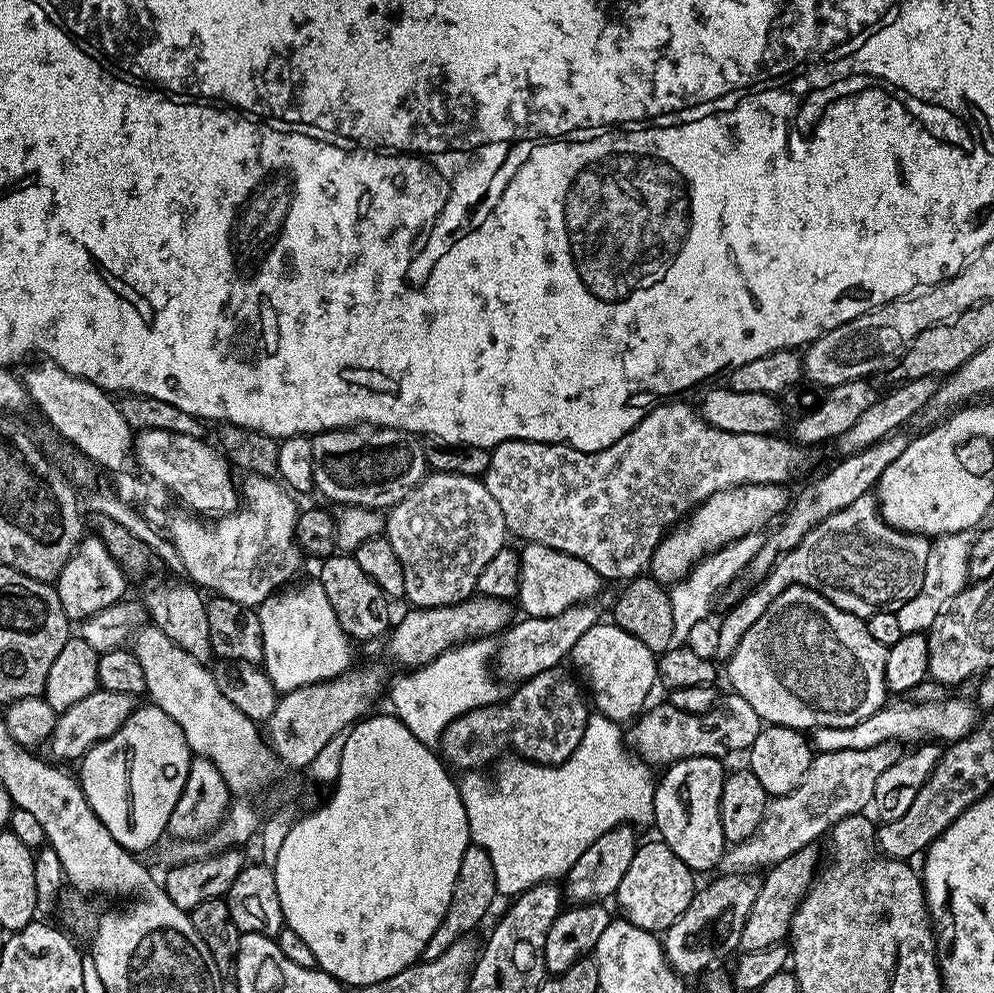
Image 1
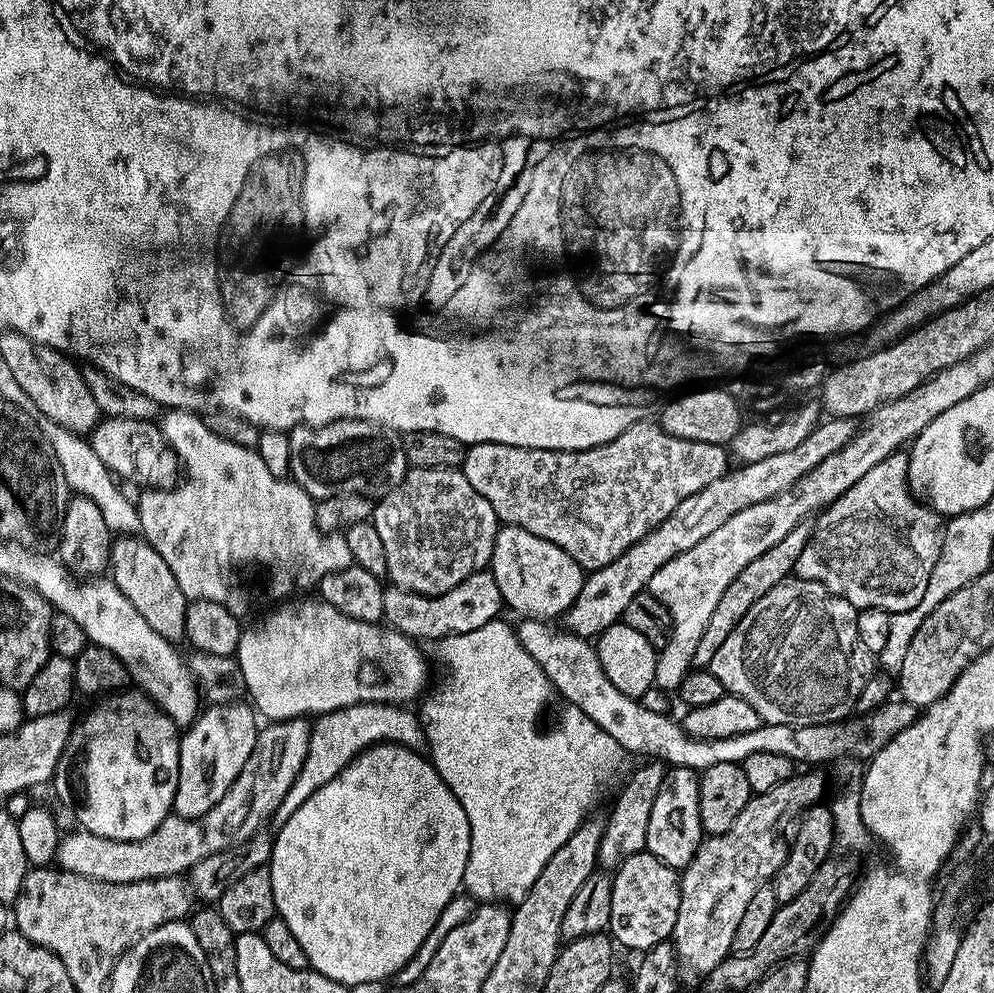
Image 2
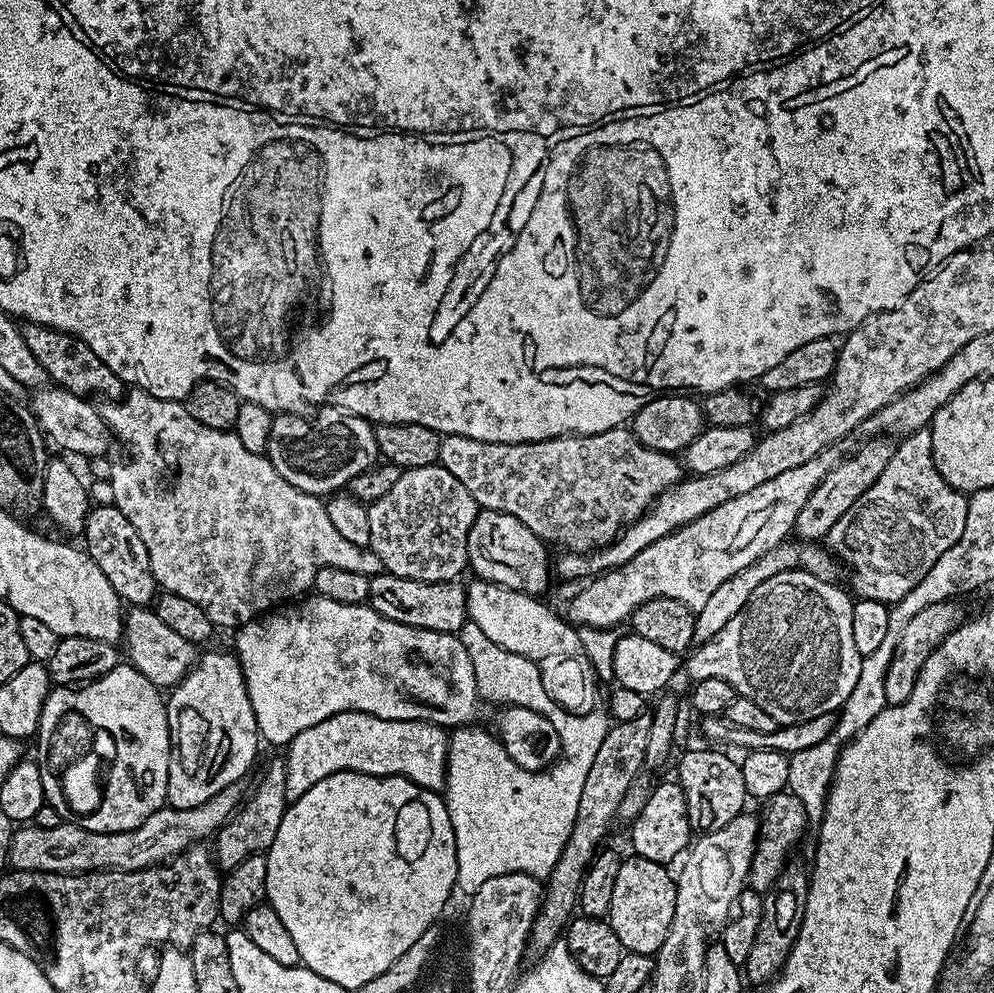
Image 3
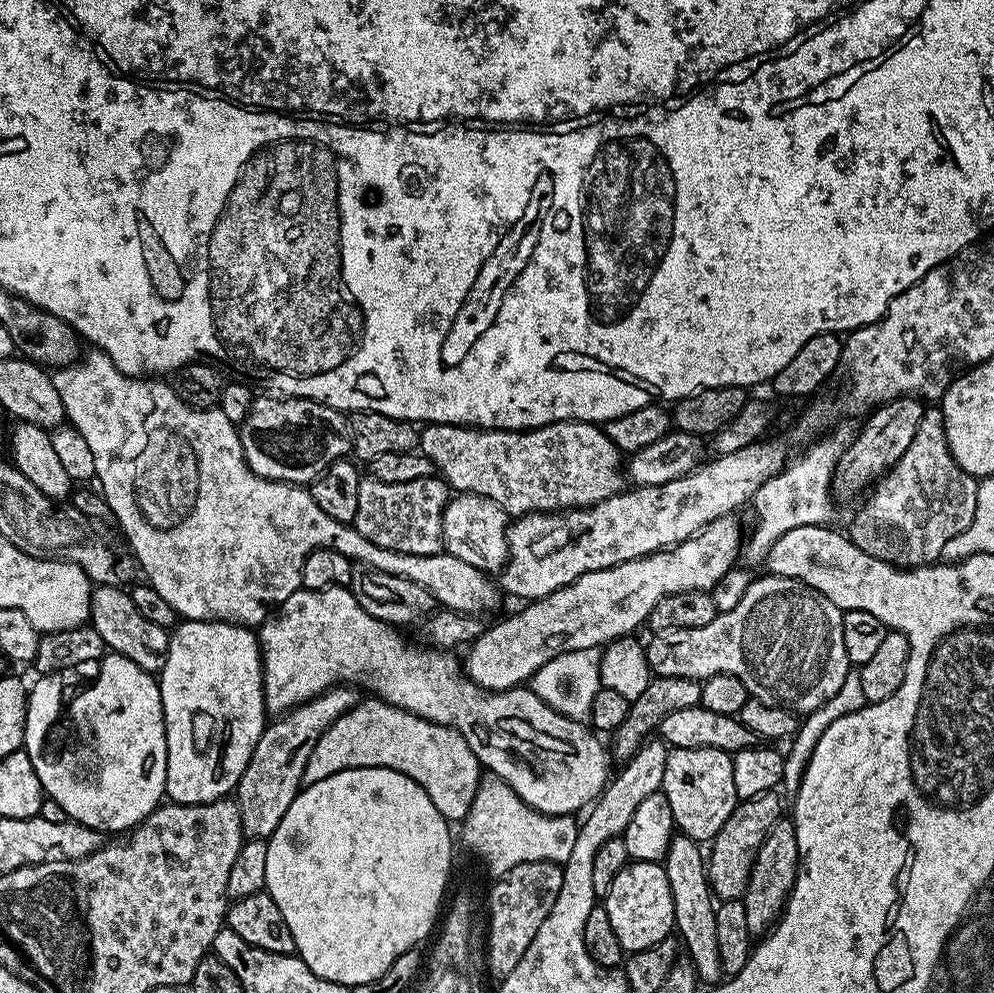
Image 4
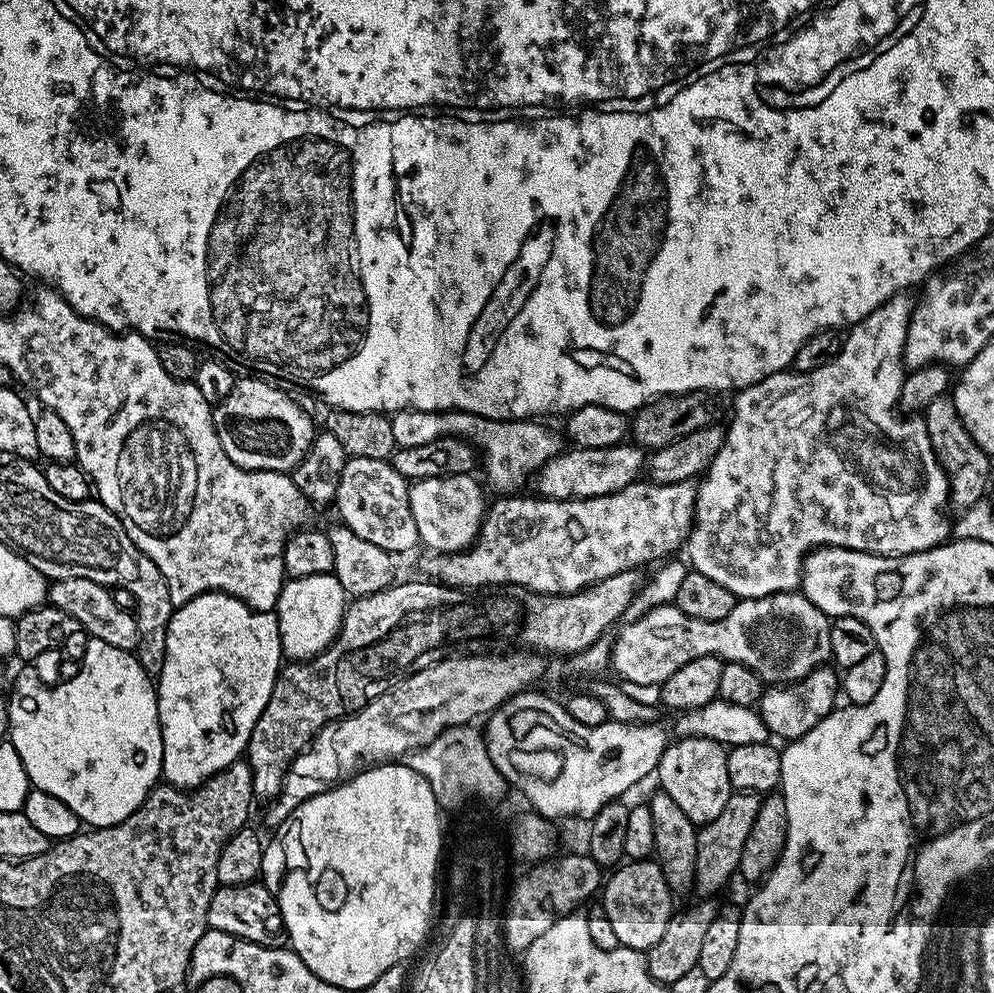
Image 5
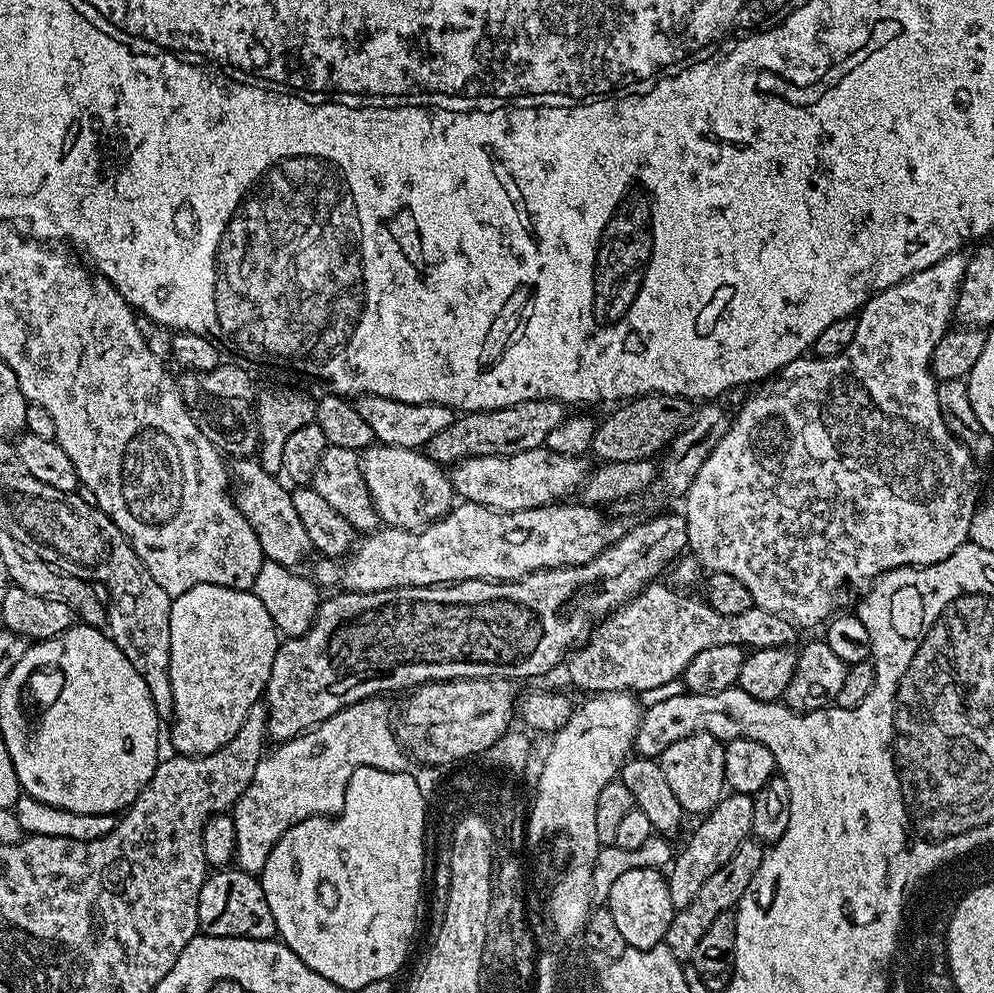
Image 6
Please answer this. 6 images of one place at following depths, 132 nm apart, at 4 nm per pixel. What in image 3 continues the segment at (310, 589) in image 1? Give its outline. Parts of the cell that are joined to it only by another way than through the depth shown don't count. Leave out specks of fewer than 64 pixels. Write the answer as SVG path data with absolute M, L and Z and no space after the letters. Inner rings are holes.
M312 594L299 602L289 603L263 618L246 622L242 627L235 629L234 636L236 636L234 655L240 662L240 669L244 672L250 706L254 706L256 731L263 743L265 740L268 744L287 746L302 730L306 730L310 726L318 726L318 722L322 722L339 712L351 711L369 712L378 718L386 718L387 720L425 720L431 724L439 724L445 730L455 730L461 726L471 725L475 721L472 719L475 718L476 711L482 707L480 691L476 689L474 666L468 660L466 646L462 646L459 635L439 632L438 630L422 630L414 626L406 626L402 622L394 622L390 618L378 614L367 603L333 602L330 598L322 598Z

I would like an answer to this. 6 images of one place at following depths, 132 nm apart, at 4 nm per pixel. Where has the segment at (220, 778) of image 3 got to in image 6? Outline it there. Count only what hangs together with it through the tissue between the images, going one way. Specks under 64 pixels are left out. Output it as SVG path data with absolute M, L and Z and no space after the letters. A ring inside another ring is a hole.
M199 584L186 590L186 594L173 599L170 606L170 670L168 673L170 674L170 690L174 690L174 710L172 711L173 717L170 721L170 727L172 727L172 744L176 747L173 749L179 755L205 756L222 746L226 746L230 742L230 738L234 738L234 734L238 734L242 722L246 722L252 707L261 703L262 697L265 695L270 678L270 666L274 666L277 647L278 633L274 622L270 618L270 614L266 614L266 606L262 606L260 599L251 590L227 588L217 584Z

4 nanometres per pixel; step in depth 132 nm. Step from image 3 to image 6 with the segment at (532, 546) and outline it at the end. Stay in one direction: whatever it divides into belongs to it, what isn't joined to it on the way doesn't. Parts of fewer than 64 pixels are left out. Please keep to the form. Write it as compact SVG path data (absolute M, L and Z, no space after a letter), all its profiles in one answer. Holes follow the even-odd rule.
M377 443L364 449L362 471L379 519L394 528L424 528L442 519L454 507L449 473L423 451Z

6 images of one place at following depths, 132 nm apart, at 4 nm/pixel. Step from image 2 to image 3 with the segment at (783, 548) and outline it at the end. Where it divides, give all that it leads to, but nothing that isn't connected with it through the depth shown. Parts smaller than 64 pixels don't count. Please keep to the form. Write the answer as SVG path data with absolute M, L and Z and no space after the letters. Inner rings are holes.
M872 438L864 443L868 444L862 445L853 456L845 455L840 463L832 467L830 474L826 474L826 478L814 486L814 494L806 498L802 510L798 510L794 532L801 536L801 541L823 541L834 522L838 522L838 518L842 518L842 514L846 514L846 510L850 510L850 506L854 506L854 502L858 502L858 498L862 498L862 494L866 494L874 482L878 482L878 474L886 470L894 451L893 441L888 438Z

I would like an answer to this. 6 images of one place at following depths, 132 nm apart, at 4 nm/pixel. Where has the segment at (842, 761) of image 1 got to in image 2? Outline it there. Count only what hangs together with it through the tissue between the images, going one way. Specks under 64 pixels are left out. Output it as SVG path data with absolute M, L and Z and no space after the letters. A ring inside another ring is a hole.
M804 770L793 774L774 790L757 792L742 806L742 814L734 818L734 826L717 836L701 840L700 849L682 870L678 880L676 921L670 929L670 940L676 950L681 973L707 977L732 952L734 930L742 922L742 914L762 885L786 862L786 837L804 809L819 804L824 797L824 776L820 770Z

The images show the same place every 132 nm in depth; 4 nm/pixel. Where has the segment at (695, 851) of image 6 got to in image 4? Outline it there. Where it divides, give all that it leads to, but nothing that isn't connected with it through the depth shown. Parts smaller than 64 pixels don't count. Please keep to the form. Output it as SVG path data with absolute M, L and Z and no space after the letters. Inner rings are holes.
M779 791L754 794L754 798L740 800L736 809L726 818L726 826L718 830L706 852L706 867L708 869L708 885L712 887L713 897L717 901L739 900L746 890L746 882L750 878L750 870L754 866L754 858L758 854L758 846L766 838L768 828L781 819Z

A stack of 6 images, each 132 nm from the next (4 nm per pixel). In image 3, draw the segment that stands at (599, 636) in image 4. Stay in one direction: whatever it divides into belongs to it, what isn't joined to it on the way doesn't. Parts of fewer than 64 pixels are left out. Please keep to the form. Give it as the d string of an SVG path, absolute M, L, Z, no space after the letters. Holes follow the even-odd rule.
M836 446L822 450L817 456L810 458L810 462L802 462L802 466L793 466L791 470L770 478L770 482L762 482L762 486L746 490L746 494L730 496L726 502L722 502L722 506L702 514L697 520L683 524L670 535L658 538L658 542L646 546L646 550L642 550L633 560L626 562L623 568L614 568L589 579L585 583L589 584L569 602L567 619L576 626L613 628L616 625L623 625L631 617L633 610L642 606L642 602L659 596L674 598L693 610L706 606L710 594L714 594L714 590L718 590L718 586L722 586L726 578L732 578L734 574L746 570L746 566L754 563L758 556L768 553L770 549L777 548L789 539L790 533L796 527L798 510L802 510L806 498L814 494L814 486L818 486L818 482L822 482L822 478L830 474L832 467L840 463L840 450Z

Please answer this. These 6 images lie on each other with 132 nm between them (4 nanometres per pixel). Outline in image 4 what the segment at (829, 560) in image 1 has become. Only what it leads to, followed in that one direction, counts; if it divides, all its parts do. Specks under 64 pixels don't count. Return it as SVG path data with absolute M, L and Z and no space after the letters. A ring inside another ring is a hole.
M925 407L922 422L918 422L918 430L906 454L902 454L896 465L888 469L883 479L875 485L876 493L865 502L864 509L853 518L852 525L846 528L847 535L858 550L866 550L866 554L882 558L882 562L890 562L897 568L917 568L939 561L942 546L946 546L950 538L962 534L974 518L977 483L977 477L966 474L966 470L962 470L950 454L940 407Z

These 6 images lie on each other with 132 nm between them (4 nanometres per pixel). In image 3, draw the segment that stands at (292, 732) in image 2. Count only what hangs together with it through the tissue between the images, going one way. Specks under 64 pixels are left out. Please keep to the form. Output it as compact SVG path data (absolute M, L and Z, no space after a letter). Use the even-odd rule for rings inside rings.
M239 783L226 786L214 798L193 808L160 808L142 826L121 832L95 832L76 824L62 822L58 826L38 828L20 826L13 831L8 864L17 872L133 872L171 862L187 848L215 837L223 824L233 819L242 803Z

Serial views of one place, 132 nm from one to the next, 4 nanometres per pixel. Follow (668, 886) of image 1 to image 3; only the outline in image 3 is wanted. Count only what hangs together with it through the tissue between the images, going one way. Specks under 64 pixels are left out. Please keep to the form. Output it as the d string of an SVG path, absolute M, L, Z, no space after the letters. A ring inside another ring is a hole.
M633 855L632 860L621 859L620 873L614 881L614 898L610 923L618 942L622 942L625 952L656 953L662 942L666 942L668 922L674 918L676 905L676 882L668 880L669 869L658 862Z

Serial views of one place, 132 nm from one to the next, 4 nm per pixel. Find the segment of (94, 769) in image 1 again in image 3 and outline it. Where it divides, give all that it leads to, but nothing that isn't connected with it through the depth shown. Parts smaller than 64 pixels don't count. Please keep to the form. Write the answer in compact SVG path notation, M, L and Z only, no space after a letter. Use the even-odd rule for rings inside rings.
M121 662L105 676L98 676L80 686L80 696L72 697L68 686L53 687L42 708L40 724L46 730L56 721L56 716L73 703L80 712L88 712L96 724L112 728L112 732L116 732L116 740L120 740L120 761L116 764L108 800L102 801L104 808L100 808L96 816L84 820L84 828L95 832L121 832L142 826L150 814L165 807L168 798L172 743L168 733L166 700L161 689L156 688L146 674L127 662Z

